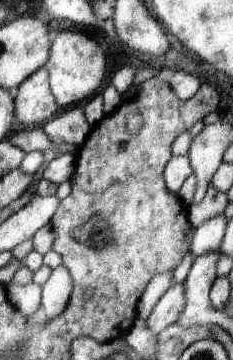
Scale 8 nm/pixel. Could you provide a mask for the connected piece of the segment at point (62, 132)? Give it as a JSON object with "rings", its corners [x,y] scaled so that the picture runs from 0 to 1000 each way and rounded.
{"rings":[[[313,294],[210,336],[180,358],[232,400],[313,400],[348,408],[395,367],[352,294]]]}

